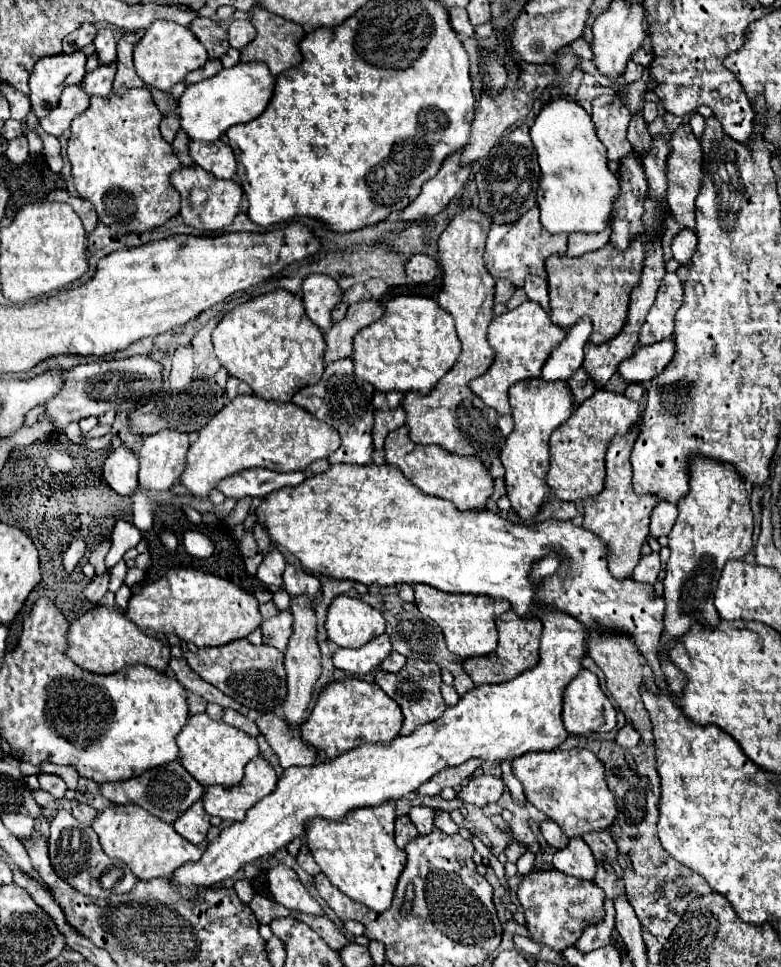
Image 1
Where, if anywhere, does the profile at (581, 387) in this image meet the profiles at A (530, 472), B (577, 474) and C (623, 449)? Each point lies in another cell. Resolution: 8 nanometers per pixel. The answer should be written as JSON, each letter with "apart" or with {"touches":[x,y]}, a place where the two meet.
{"A":{"touches":[569,394]},"B":{"touches":[586,399]},"C":"apart"}

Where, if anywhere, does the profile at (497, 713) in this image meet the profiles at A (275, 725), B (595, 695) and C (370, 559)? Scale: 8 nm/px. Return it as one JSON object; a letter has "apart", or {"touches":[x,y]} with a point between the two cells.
{"A":{"touches":[301,766]},"B":{"touches":[562,701]},"C":{"touches":[566,612]}}

